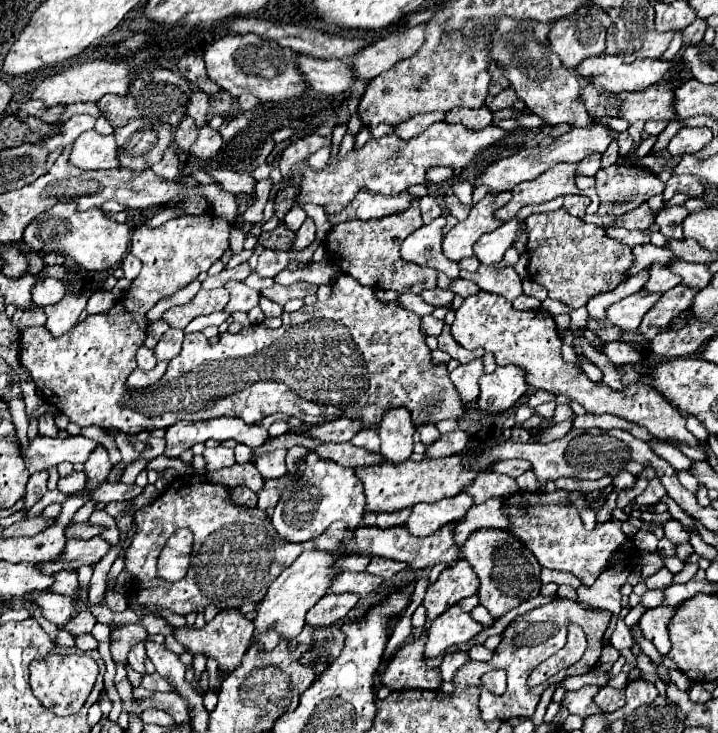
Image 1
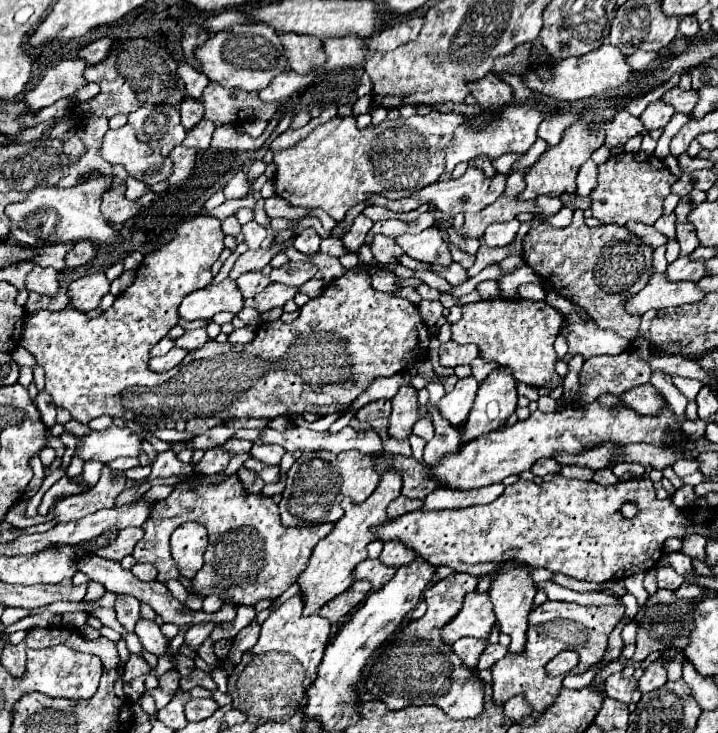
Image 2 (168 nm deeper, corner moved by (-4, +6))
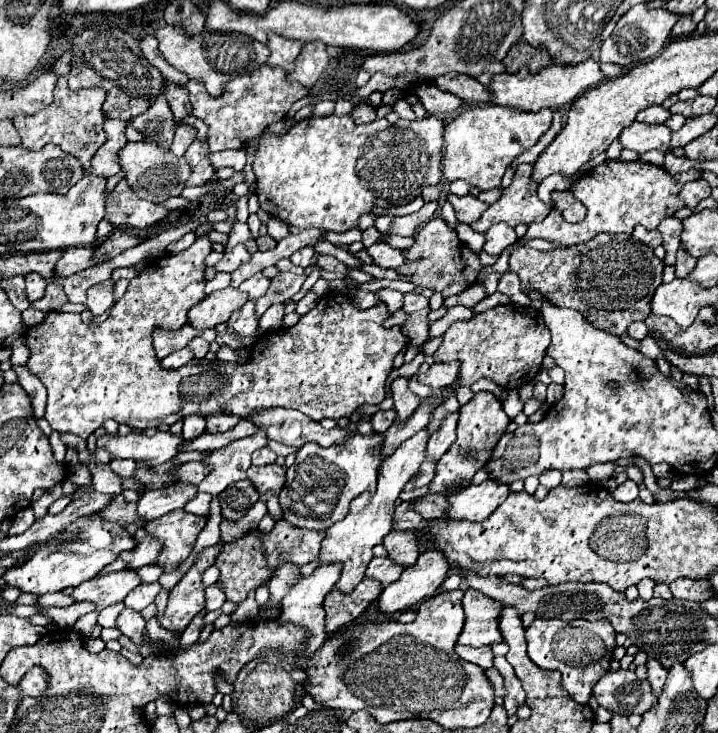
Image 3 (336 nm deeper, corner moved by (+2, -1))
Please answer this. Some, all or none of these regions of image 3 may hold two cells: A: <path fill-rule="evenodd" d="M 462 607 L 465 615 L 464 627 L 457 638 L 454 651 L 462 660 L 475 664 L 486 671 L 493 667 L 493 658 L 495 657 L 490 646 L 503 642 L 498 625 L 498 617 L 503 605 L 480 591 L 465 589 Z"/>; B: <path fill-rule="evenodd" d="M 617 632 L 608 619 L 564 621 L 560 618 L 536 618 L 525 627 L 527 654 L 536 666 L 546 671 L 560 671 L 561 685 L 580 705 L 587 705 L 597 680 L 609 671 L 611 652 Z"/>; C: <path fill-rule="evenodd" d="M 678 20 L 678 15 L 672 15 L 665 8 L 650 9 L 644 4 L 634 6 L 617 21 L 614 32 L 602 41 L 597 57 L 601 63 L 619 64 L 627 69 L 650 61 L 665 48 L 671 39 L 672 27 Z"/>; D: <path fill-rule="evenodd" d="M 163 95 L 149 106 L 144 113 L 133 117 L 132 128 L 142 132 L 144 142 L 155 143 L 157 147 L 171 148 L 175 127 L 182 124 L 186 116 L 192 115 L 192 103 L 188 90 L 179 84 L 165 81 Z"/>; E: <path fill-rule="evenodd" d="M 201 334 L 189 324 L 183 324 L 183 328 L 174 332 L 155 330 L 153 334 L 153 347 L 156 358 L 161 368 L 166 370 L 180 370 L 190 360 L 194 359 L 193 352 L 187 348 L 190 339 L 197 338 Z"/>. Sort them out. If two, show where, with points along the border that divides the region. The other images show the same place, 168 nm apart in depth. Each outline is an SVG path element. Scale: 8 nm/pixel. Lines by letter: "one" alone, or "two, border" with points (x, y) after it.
A: two, border (456, 645), (465, 644), (489, 647)
B: one
C: one
D: two, border (163, 94), (171, 110), (176, 125)
E: two, border (186, 347), (172, 351), (159, 361)

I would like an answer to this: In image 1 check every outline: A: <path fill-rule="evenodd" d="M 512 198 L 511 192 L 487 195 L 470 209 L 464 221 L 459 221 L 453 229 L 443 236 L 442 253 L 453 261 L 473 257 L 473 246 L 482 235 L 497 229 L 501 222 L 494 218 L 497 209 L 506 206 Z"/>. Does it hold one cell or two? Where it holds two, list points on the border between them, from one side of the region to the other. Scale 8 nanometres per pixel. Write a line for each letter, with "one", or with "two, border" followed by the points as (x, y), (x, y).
A: one

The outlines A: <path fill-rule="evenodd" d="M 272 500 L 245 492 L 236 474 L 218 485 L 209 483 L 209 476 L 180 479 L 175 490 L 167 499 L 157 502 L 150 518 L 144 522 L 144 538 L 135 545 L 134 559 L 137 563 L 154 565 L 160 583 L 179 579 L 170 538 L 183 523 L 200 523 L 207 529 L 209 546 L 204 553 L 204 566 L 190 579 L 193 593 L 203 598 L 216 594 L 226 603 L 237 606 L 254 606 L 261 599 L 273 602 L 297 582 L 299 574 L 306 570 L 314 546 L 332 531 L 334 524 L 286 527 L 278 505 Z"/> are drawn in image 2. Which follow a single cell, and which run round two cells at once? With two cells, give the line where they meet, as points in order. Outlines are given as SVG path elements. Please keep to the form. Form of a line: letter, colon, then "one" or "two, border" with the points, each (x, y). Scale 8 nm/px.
A: one

